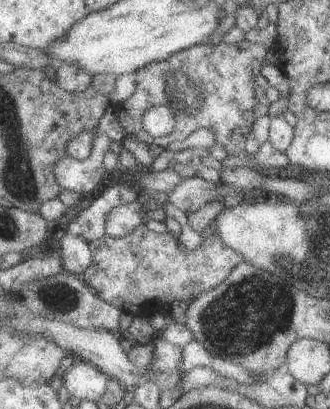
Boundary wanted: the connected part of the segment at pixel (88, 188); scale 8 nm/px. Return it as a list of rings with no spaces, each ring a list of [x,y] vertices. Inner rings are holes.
[[[102,133],[96,137],[92,145],[92,155],[85,160],[77,160],[68,155],[54,167],[58,183],[62,189],[79,194],[95,193],[96,185],[106,179],[106,165],[104,155],[110,151],[111,137]]]

